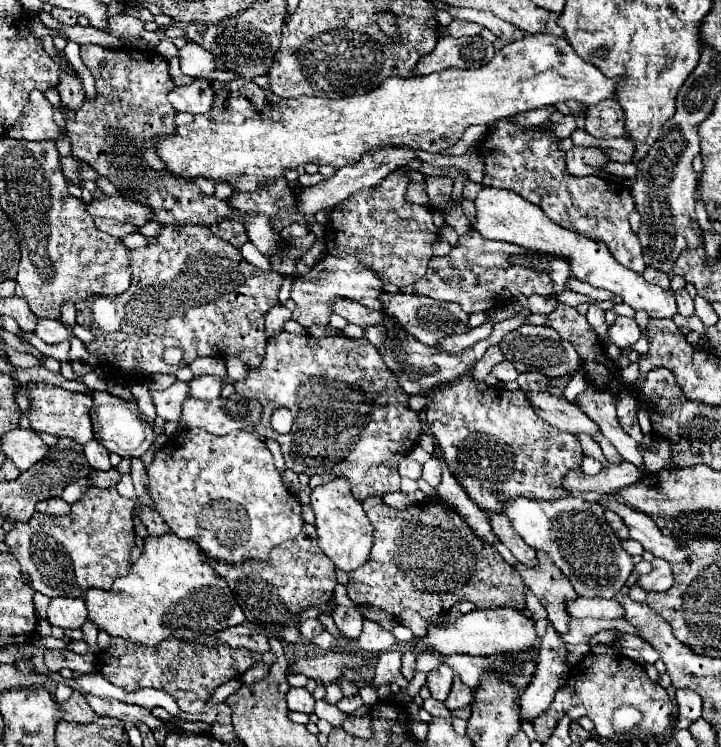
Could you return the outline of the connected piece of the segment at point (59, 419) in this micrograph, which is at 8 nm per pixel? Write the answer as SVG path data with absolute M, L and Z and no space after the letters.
M31 384L31 410L27 416L33 430L37 432L47 432L53 436L69 436L79 444L87 444L89 440L93 440L91 406L93 406L91 394L69 392L51 384Z

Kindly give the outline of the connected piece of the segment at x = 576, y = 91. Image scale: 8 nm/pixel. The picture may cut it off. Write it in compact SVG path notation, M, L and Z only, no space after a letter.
M527 34L523 40L503 46L489 64L477 70L451 68L413 78L391 76L367 94L341 100L317 96L285 100L275 98L271 90L259 88L253 80L213 80L211 88L215 90L215 98L211 110L207 114L195 116L191 124L179 126L175 134L159 138L155 152L167 166L167 170L177 178L207 178L213 182L227 182L235 192L253 192L275 182L275 178L285 176L289 170L297 170L305 164L329 164L335 168L351 166L359 162L359 158L367 150L379 146L411 146L427 152L443 152L451 148L471 124L489 126L501 118L511 118L527 110L545 108L567 100L577 100L583 106L593 106L595 102L603 100L615 100L615 90L619 88L621 80L623 78L607 78L593 62L579 58L579 54L575 54L565 38L553 34Z

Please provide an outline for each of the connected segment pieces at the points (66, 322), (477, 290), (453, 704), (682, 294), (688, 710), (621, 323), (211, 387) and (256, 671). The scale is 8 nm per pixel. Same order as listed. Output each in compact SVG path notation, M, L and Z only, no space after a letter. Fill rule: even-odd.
M69 302L69 304L63 304L63 308L61 308L61 322L63 322L63 326L71 332L73 330L73 326L77 324L75 322L75 306Z
M471 228L467 234L459 236L457 246L451 248L447 256L435 256L429 262L427 274L415 282L415 294L431 296L435 300L459 302L469 314L489 312L489 304L502 305L517 294L561 294L571 280L571 262L565 258L542 256L521 246L503 241L487 240Z
M457 676L453 678L453 686L451 686L451 692L445 700L445 706L449 706L449 710L457 710L457 708L465 708L471 704L471 688L465 686Z
M677 290L675 292L675 298L677 298L677 308L679 308L679 314L689 318L693 316L693 298L687 294L687 290Z
M685 688L685 690L677 690L675 692L675 700L677 700L679 712L677 712L673 730L689 728L701 716L701 698L699 698L697 692Z
M617 316L617 320L609 326L609 342L613 342L619 348L633 346L641 336L641 330L633 318Z
M195 376L191 380L191 392L189 396L193 398L201 398L201 400L213 400L221 396L221 388L225 386L225 378L217 378L217 376Z
M257 662L255 666L251 666L251 670L247 670L247 672L243 674L241 680L243 680L245 684L253 684L253 682L263 680L267 674L269 674L269 666L263 664L263 662ZM263 668L265 668L265 670L263 670Z

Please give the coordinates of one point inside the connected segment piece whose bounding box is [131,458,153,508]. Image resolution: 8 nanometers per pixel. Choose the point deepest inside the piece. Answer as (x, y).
(138, 474)

